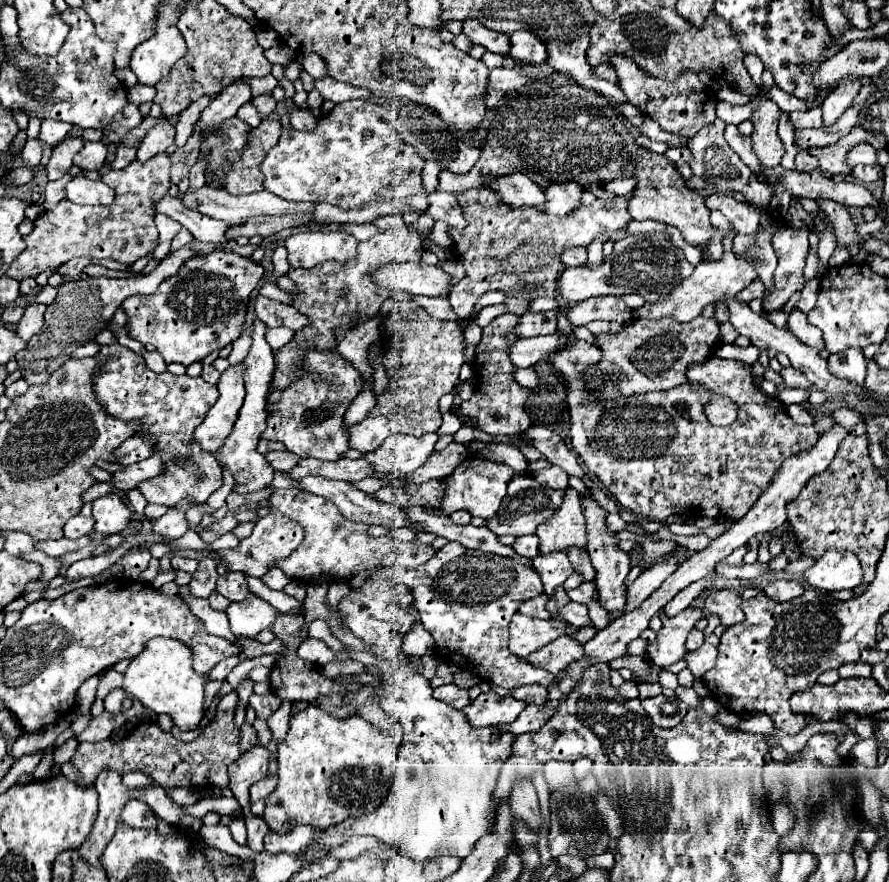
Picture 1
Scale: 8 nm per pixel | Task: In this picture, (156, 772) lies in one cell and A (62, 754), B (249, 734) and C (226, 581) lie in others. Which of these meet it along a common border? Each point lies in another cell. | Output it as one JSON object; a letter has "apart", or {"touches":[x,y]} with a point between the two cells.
{"A":{"touches":[75,751]},"B":{"touches":[239,741]},"C":"apart"}

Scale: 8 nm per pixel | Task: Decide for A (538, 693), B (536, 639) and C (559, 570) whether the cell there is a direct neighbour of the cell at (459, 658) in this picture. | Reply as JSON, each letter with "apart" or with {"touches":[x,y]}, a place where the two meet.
{"A":{"touches":[530,684]},"B":{"touches":[508,639]},"C":{"touches":[540,578]}}

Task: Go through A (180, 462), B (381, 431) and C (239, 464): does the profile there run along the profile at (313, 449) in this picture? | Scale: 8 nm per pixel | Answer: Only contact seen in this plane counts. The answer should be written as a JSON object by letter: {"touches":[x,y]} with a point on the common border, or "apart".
{"A":"apart","B":{"touches":[348,439]},"C":{"touches":[264,428]}}

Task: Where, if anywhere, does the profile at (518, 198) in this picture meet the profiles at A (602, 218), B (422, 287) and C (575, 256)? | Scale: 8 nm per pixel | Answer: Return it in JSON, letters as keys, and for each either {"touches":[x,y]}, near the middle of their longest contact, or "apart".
{"A":{"touches":[511,204]},"B":"apart","C":"apart"}

